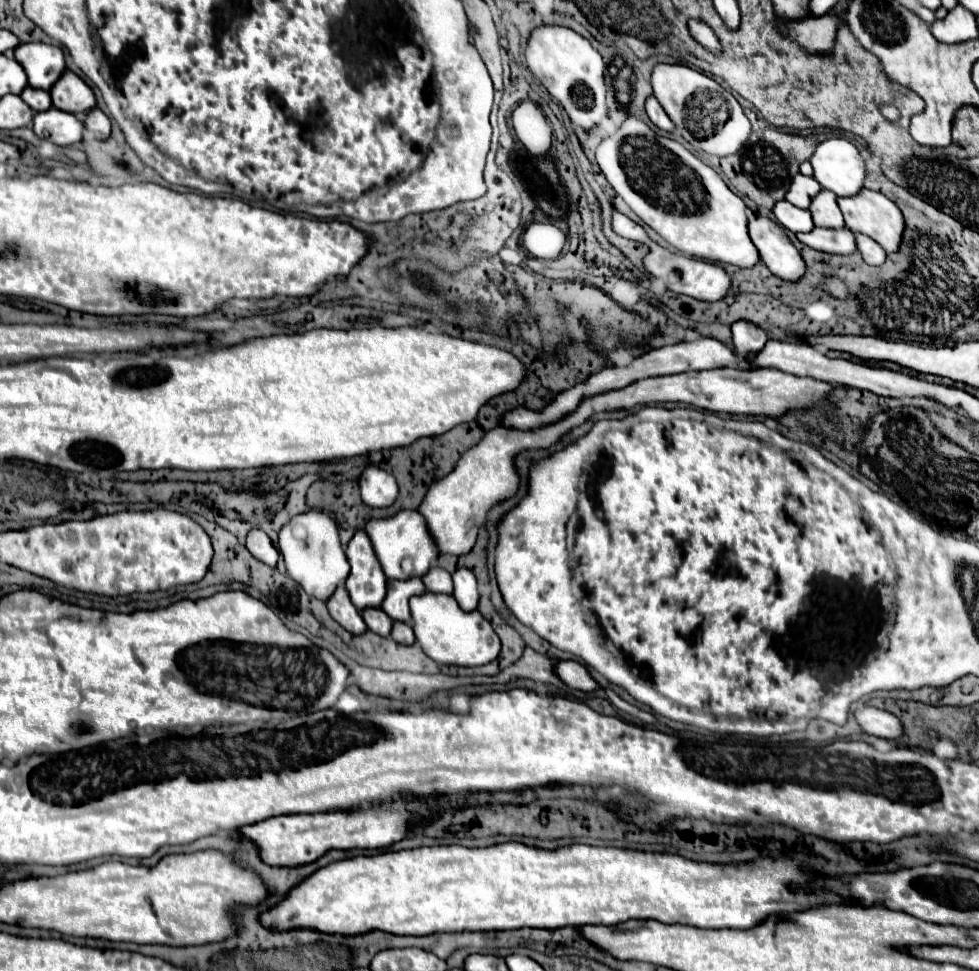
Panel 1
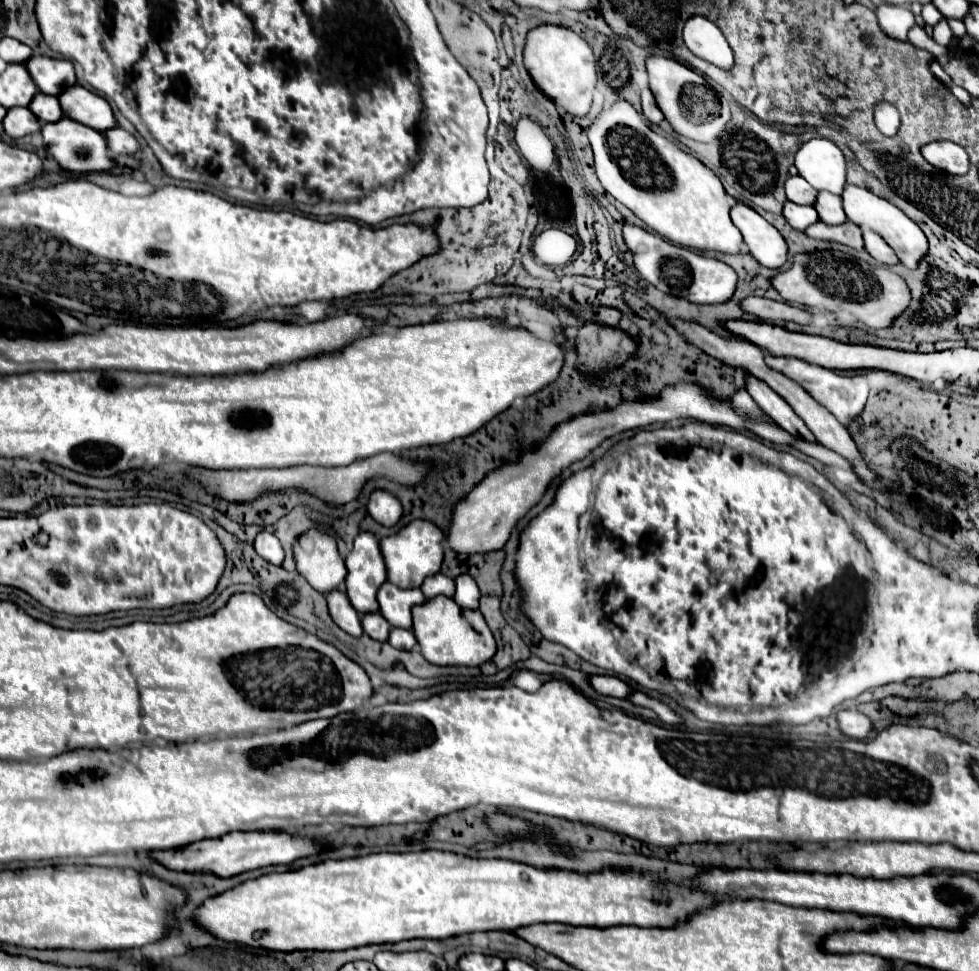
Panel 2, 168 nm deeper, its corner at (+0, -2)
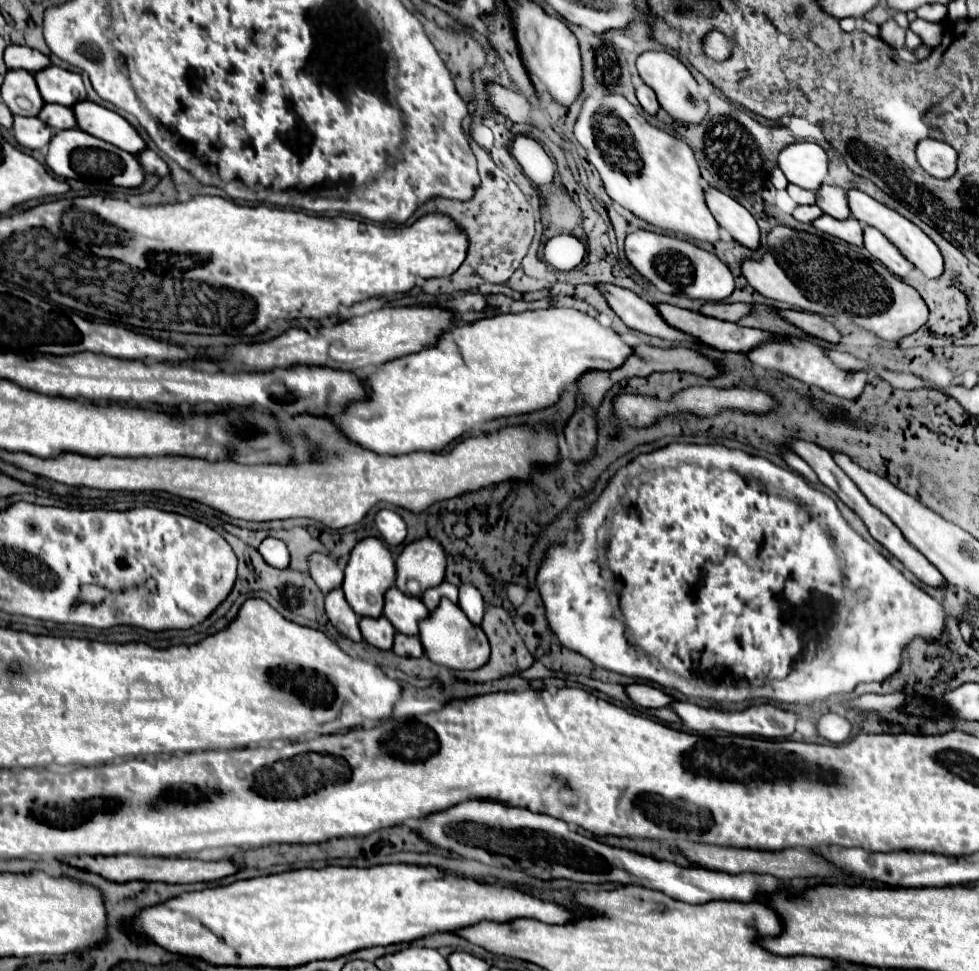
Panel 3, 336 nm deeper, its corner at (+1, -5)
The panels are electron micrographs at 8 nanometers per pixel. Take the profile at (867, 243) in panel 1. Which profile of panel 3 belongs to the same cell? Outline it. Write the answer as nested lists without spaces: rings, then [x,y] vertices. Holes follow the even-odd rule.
[[[864,225],[864,247],[898,277],[906,277],[914,269],[914,265],[906,261],[902,253],[878,229],[868,225]]]

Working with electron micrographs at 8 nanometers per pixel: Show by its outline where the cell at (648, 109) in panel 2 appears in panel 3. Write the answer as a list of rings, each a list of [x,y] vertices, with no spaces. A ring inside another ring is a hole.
[[[640,85],[640,87],[636,89],[636,97],[638,97],[642,109],[644,109],[648,115],[656,115],[656,113],[658,113],[658,109],[660,109],[658,99],[656,99],[654,91],[652,91],[648,85]]]

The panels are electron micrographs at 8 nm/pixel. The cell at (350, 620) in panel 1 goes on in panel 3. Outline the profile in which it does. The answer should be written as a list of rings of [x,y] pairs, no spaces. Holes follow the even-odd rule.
[[[334,589],[326,595],[326,615],[338,633],[342,633],[352,641],[362,641],[362,635],[358,629],[360,617],[348,605],[342,589]]]

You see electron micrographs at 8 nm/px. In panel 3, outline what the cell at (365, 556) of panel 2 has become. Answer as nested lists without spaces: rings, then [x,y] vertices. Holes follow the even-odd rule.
[[[366,537],[358,541],[356,547],[352,549],[342,583],[346,601],[350,603],[354,613],[358,613],[360,617],[380,617],[384,607],[384,593],[394,583],[394,577],[396,577],[394,559],[392,553],[386,549],[386,545],[378,537]]]

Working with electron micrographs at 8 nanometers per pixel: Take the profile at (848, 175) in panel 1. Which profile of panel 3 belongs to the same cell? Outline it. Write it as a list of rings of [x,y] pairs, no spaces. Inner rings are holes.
[[[792,143],[778,155],[786,179],[808,191],[818,191],[828,177],[828,155],[816,143]]]

